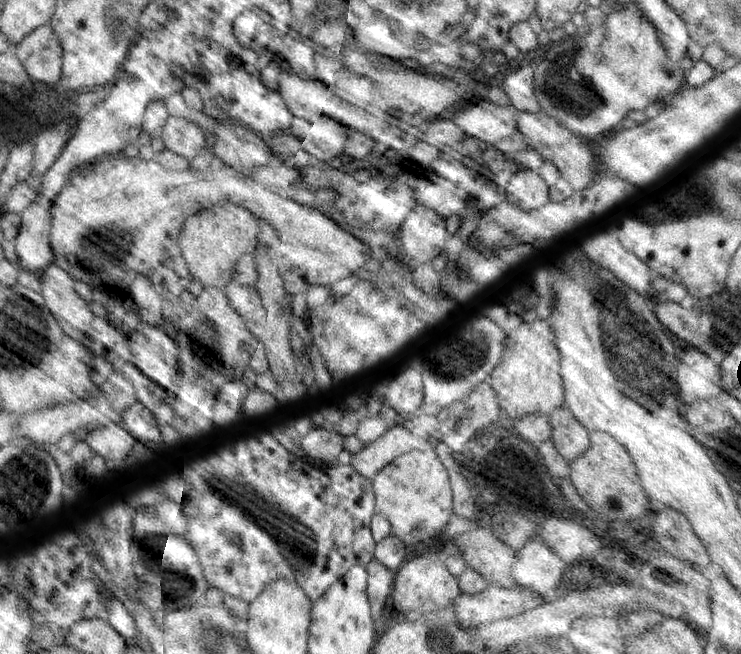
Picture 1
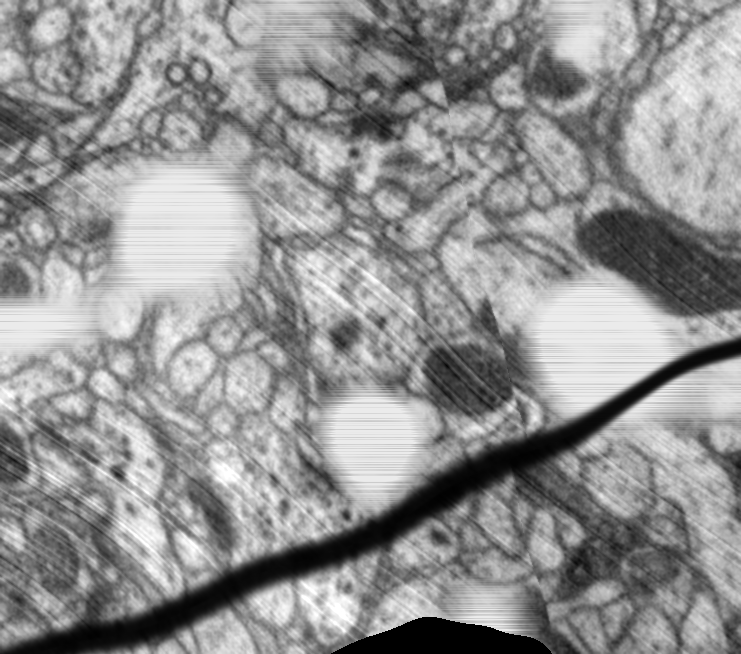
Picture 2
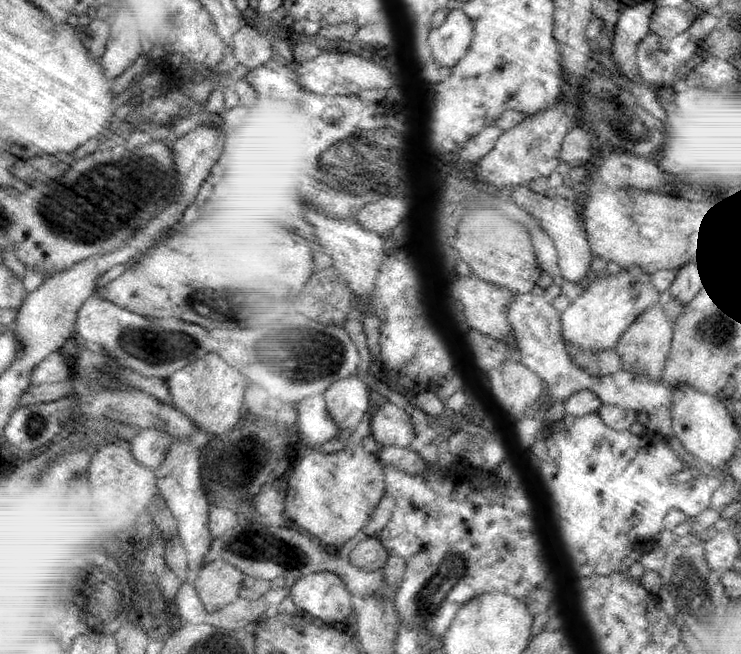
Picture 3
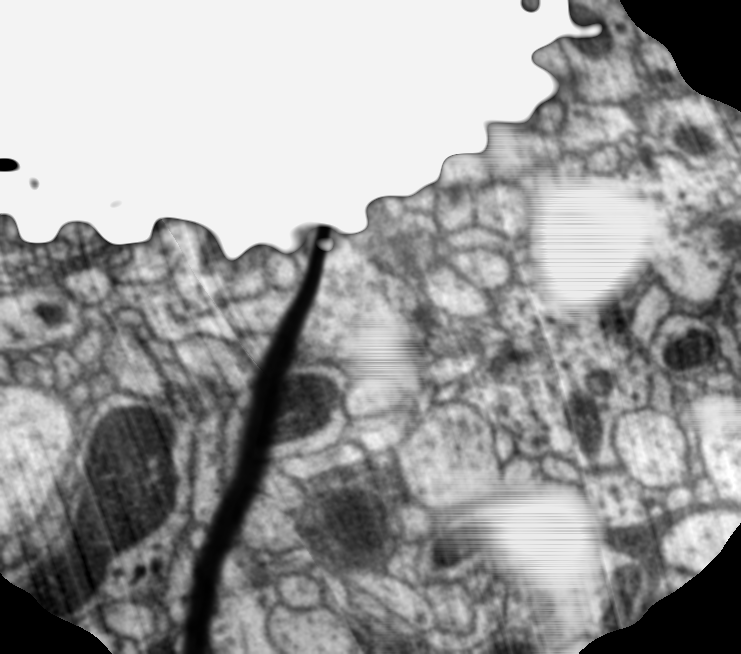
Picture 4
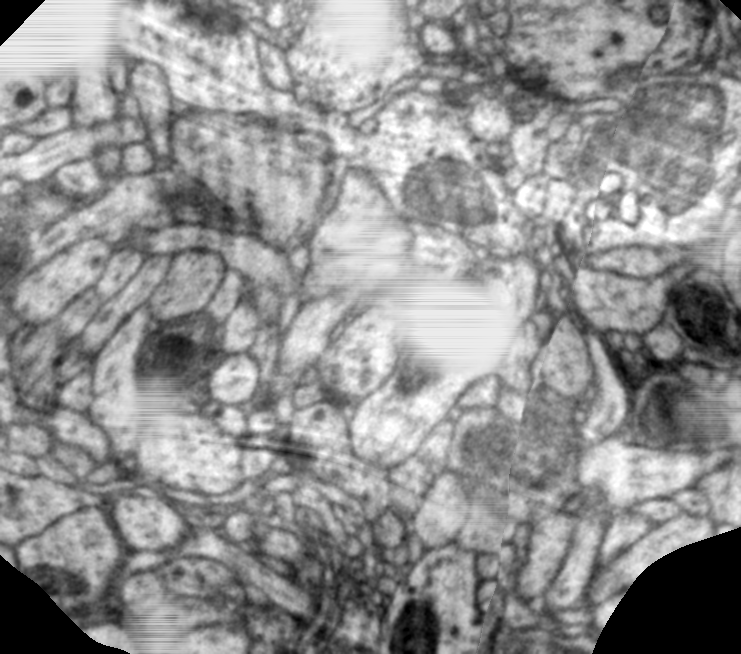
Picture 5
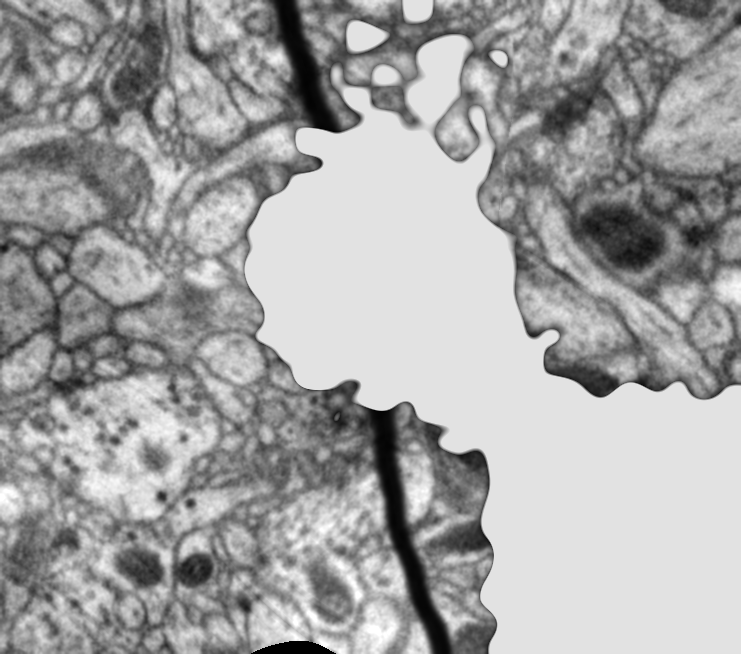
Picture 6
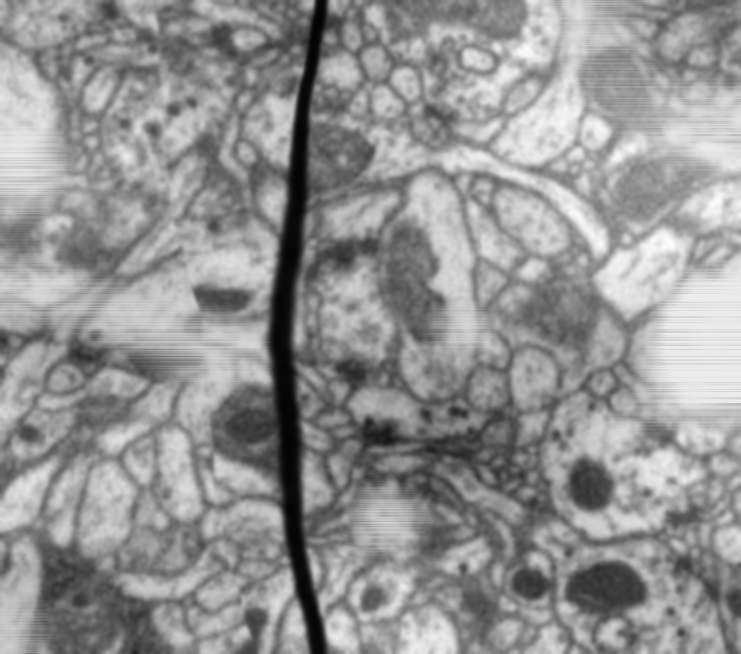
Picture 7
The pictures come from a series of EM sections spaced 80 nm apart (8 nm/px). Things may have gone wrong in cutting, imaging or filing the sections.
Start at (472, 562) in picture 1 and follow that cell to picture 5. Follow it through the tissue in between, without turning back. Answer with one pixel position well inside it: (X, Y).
(30, 440)

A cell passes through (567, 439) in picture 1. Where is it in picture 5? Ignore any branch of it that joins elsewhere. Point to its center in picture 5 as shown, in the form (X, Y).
(121, 268)

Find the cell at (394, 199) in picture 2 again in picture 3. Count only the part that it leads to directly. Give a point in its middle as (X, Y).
(379, 216)

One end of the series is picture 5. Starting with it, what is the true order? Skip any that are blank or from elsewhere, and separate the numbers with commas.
5, 7, 6, 3, 4, 2, 1

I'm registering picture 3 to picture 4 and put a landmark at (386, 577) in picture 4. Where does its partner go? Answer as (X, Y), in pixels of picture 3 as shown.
(204, 522)

